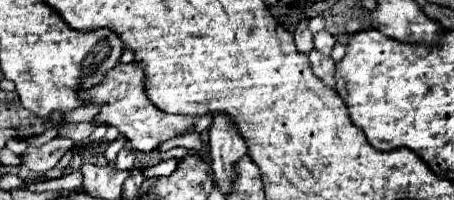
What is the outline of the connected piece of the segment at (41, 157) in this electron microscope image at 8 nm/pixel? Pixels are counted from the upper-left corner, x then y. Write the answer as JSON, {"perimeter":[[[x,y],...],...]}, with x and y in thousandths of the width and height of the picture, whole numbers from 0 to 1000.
{"perimeter":[[[119,690],[110,700],[106,720],[88,730],[88,740],[75,740],[66,730],[62,760],[53,770],[53,810],[48,830],[57,830],[62,850],[75,850],[75,860],[106,860],[110,840],[119,840],[128,820],[128,800],[163,730],[159,700],[150,690]]]}

